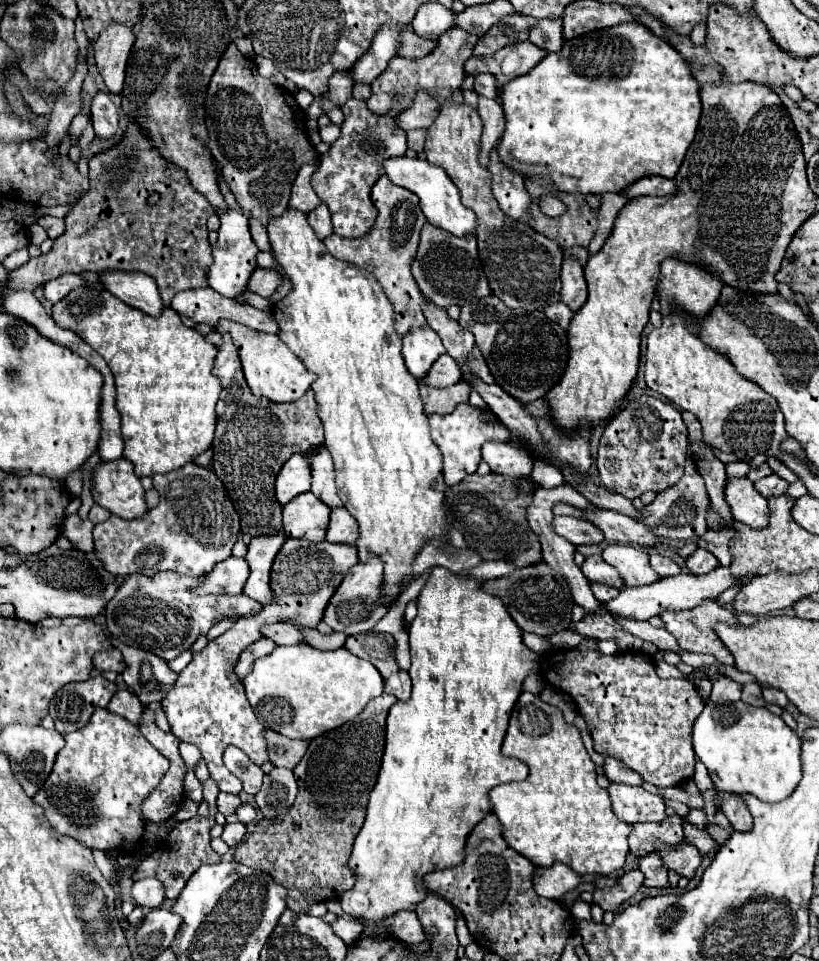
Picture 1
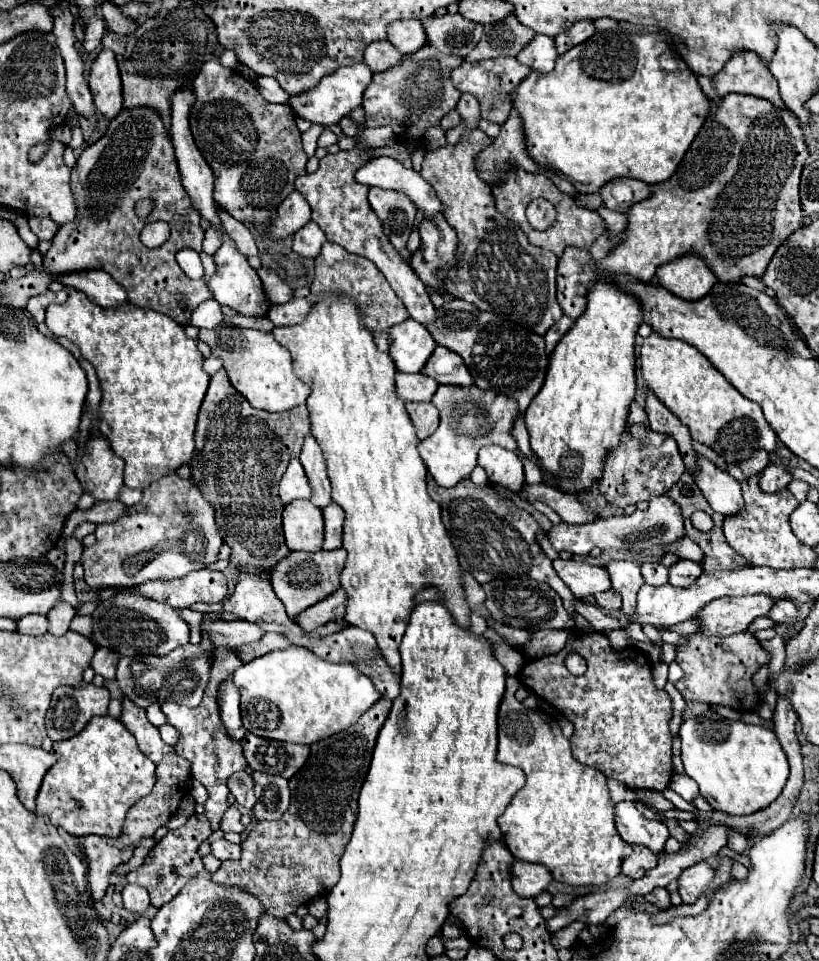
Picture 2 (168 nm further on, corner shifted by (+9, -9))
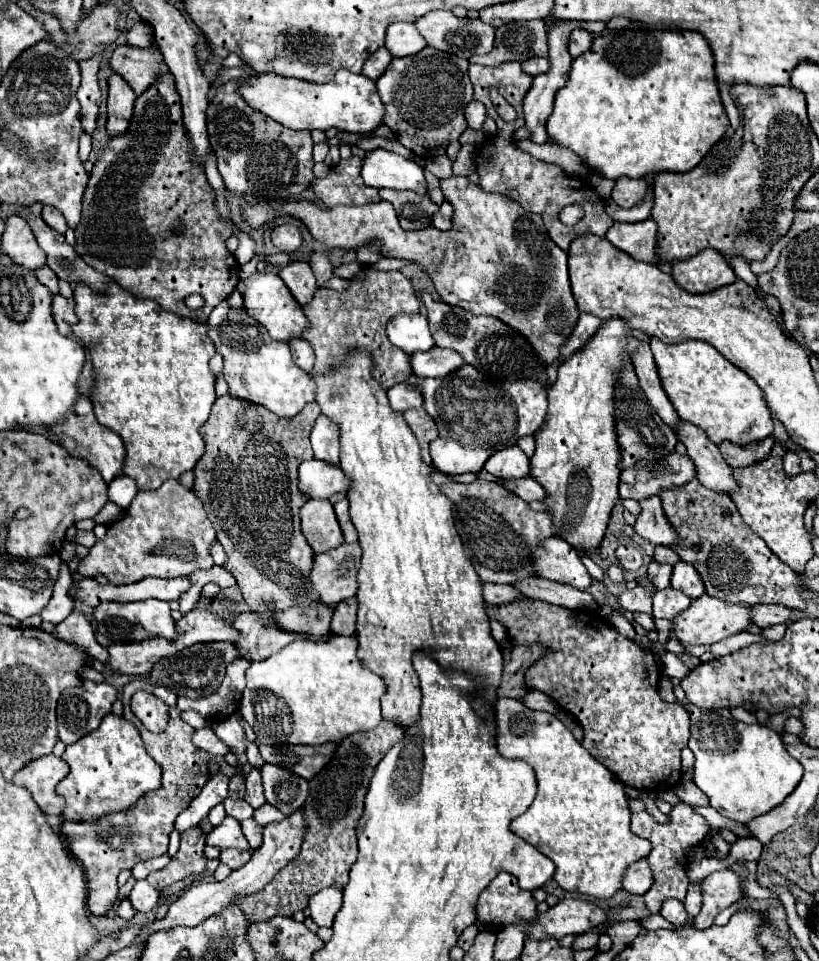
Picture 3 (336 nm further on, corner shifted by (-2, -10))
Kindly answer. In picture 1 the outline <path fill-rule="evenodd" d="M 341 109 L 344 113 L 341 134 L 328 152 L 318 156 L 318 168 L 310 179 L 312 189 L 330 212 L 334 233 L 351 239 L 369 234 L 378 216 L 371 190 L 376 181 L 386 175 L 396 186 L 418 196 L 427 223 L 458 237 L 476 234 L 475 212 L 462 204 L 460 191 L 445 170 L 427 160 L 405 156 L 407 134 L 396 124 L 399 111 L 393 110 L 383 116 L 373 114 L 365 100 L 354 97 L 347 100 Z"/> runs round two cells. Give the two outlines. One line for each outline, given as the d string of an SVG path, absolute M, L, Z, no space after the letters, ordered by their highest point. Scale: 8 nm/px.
M351 97L341 106L344 123L341 134L330 145L328 152L318 156L318 168L313 172L310 182L312 189L330 212L334 233L342 238L362 238L369 234L378 210L371 197L371 190L376 181L385 175L382 163L388 158L405 156L406 136L399 130L396 119L399 111L380 116L368 110L365 100Z
M408 156L388 158L388 160L384 160L382 167L385 175L390 178L393 184L402 186L402 188L406 188L406 190L410 190L418 196L420 208L427 223L458 237L467 233L476 234L477 220L475 212L462 204L460 191L450 180L445 170L435 166L435 164L430 164L427 160L419 160L418 157L409 158Z

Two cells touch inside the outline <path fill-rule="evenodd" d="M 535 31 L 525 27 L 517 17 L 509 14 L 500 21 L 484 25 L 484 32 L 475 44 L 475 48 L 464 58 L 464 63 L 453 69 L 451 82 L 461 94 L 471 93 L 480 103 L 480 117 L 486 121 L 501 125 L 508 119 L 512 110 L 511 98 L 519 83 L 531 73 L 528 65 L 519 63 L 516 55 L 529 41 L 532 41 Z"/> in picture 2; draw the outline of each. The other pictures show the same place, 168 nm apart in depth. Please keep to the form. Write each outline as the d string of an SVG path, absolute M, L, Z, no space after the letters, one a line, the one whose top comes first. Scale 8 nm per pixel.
M509 14L500 21L484 25L484 32L475 44L475 48L464 58L464 62L477 64L480 61L502 56L516 57L529 41L532 41L535 31L525 27L517 17Z
M502 56L483 60L477 64L461 63L453 69L451 82L461 94L471 93L480 103L480 117L486 121L501 125L508 119L512 110L511 98L519 83L531 73L528 65L517 61L516 57Z

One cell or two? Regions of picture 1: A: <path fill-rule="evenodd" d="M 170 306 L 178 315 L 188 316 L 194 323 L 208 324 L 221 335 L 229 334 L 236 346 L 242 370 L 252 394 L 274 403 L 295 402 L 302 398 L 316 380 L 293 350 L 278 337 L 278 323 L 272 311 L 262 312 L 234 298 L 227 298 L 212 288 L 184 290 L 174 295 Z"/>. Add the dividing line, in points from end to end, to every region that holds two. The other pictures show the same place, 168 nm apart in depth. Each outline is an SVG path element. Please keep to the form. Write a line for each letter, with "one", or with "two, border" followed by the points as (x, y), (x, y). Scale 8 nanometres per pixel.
A: two, border (214, 328), (222, 318), (226, 318), (254, 329), (277, 334)

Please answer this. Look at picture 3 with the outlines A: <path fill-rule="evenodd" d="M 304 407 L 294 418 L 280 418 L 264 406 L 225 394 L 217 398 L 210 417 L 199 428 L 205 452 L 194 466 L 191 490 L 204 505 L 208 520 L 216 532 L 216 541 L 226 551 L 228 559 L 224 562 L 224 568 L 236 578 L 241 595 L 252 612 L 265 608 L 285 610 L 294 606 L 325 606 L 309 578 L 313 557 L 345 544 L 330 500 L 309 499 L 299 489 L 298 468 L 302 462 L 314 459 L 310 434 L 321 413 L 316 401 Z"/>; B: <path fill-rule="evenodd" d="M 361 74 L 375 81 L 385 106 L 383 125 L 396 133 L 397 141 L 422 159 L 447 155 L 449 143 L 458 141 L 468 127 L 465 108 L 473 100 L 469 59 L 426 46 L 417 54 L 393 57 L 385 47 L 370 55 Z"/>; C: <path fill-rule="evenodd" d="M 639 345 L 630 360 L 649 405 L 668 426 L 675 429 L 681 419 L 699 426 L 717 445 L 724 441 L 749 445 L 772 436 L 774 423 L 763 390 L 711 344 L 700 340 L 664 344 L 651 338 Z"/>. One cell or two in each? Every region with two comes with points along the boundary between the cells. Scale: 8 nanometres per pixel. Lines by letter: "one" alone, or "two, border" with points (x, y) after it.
A: two, border (308, 498), (299, 510), (300, 525), (307, 543), (315, 553)
B: two, border (392, 56), (385, 69), (374, 80)
C: two, border (649, 343), (661, 387), (679, 418)

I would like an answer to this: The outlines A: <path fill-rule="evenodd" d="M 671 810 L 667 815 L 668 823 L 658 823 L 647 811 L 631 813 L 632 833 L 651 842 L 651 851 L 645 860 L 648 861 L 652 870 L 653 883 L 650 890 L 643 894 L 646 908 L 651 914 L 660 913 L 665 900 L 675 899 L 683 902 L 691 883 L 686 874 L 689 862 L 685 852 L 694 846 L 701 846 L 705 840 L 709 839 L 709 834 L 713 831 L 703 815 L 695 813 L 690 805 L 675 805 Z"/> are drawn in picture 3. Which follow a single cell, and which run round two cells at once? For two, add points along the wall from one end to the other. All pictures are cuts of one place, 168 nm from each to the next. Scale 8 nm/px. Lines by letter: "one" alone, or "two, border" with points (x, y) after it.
A: one

